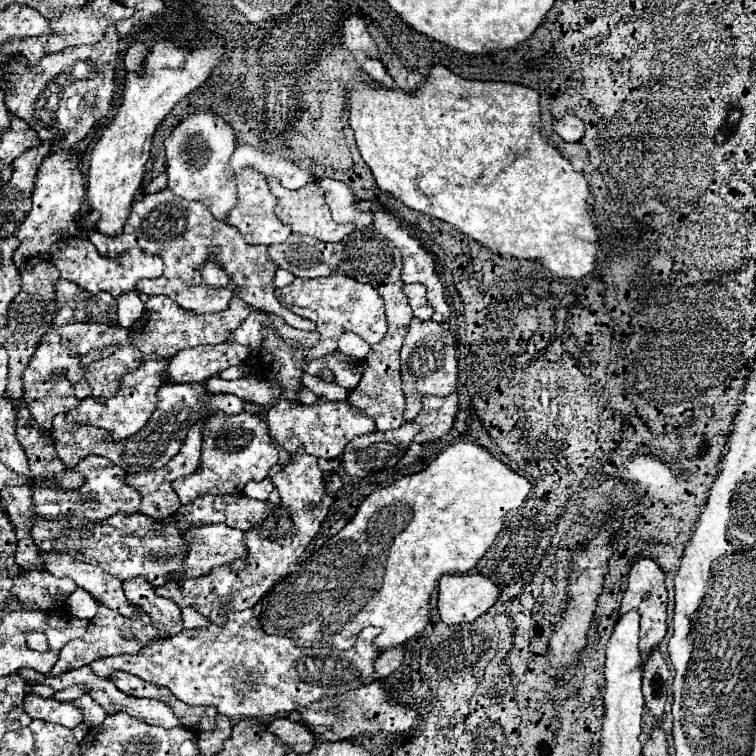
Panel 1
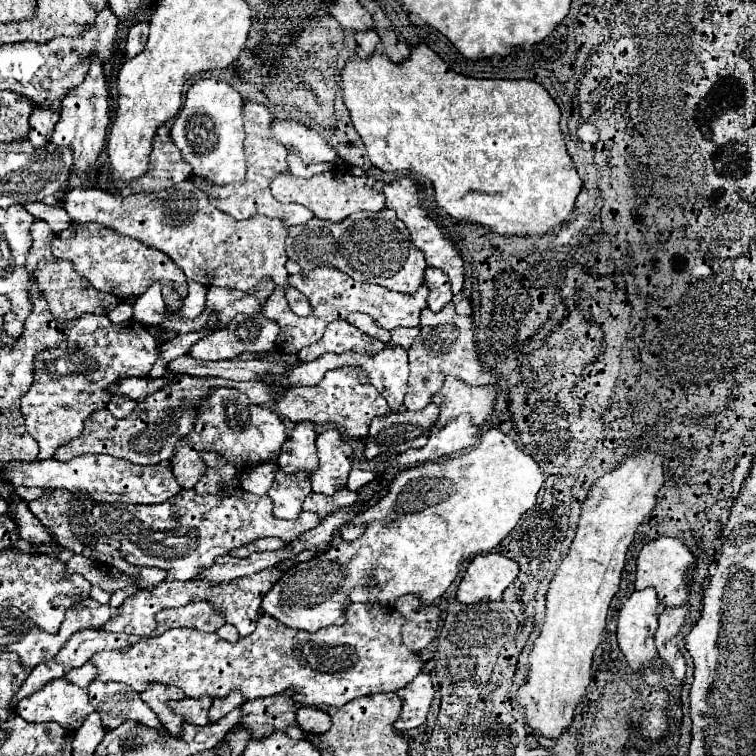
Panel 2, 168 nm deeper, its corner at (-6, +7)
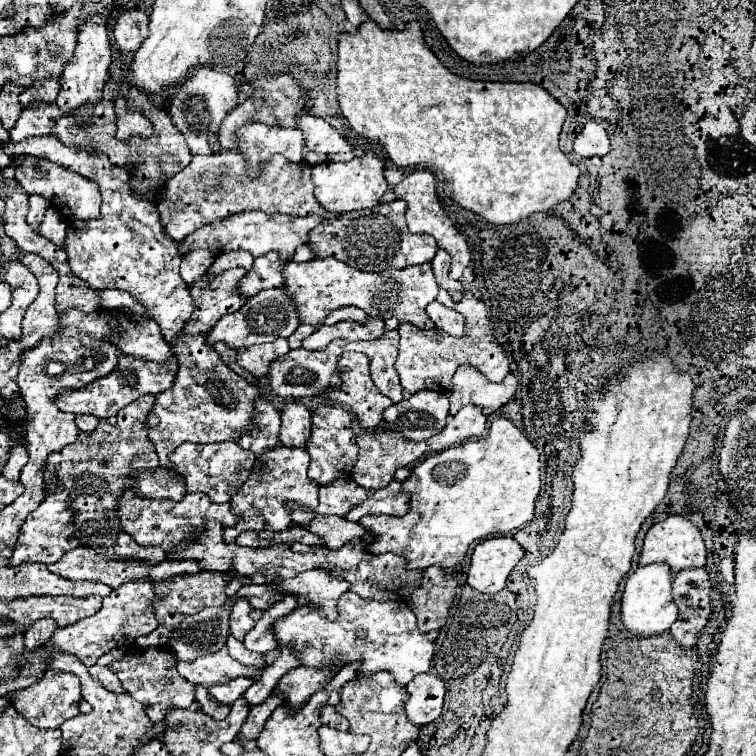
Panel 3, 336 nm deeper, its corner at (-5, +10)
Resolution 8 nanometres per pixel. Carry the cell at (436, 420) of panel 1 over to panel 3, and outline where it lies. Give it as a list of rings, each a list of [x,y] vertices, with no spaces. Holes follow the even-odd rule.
[[[463,366],[455,372],[451,386],[445,390],[451,402],[449,414],[457,414],[465,404],[475,404],[483,408],[485,416],[489,416],[507,404],[513,398],[515,390],[517,378],[513,374],[507,374],[503,382],[493,384],[471,366]]]

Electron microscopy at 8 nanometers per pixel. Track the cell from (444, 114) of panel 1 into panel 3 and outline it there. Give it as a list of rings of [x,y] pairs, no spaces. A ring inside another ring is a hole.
[[[367,18],[357,28],[355,34],[343,32],[339,36],[339,58],[337,58],[337,100],[339,100],[341,112],[349,120],[351,128],[357,134],[361,134],[363,138],[379,142],[385,148],[385,152],[387,152],[387,156],[393,164],[397,164],[401,168],[421,164],[421,166],[427,166],[429,170],[435,170],[435,172],[443,174],[445,194],[449,198],[453,198],[459,206],[463,206],[465,210],[471,210],[471,212],[483,216],[489,224],[495,224],[495,226],[513,224],[513,222],[521,222],[521,220],[529,218],[535,212],[551,210],[559,202],[567,200],[577,188],[579,168],[573,166],[567,160],[567,156],[559,150],[559,134],[561,134],[561,126],[563,126],[563,120],[567,116],[567,110],[545,88],[541,88],[539,84],[533,84],[533,82],[475,82],[475,80],[455,76],[429,50],[417,22],[407,24],[407,28],[403,32],[391,32],[391,30],[381,30],[373,20]]]

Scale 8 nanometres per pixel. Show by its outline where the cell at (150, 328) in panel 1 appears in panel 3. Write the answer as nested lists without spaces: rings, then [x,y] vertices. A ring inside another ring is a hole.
[[[273,252],[255,258],[253,270],[247,276],[243,276],[243,280],[237,284],[237,294],[243,298],[251,298],[263,290],[283,286],[281,270],[283,270],[283,264]]]

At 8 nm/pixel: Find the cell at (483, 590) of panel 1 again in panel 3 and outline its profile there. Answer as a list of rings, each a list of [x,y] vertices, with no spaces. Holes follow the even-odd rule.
[[[491,538],[475,546],[467,584],[483,594],[501,592],[509,572],[523,558],[523,548],[513,538]]]

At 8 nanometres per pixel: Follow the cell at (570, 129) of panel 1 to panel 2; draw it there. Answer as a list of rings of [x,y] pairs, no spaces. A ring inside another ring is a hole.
[[[580,123],[578,125],[578,139],[584,141],[584,143],[590,143],[590,145],[596,145],[598,143],[598,127],[592,125],[592,123]]]

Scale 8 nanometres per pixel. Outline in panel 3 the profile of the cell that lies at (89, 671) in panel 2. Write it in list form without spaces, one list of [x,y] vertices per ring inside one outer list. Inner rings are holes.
[[[95,664],[95,666],[89,668],[89,674],[91,674],[93,678],[97,678],[103,686],[107,686],[107,690],[113,690],[113,692],[125,692],[123,686],[121,686],[121,682],[119,682],[119,678],[115,678],[115,674],[113,674],[107,666]]]

